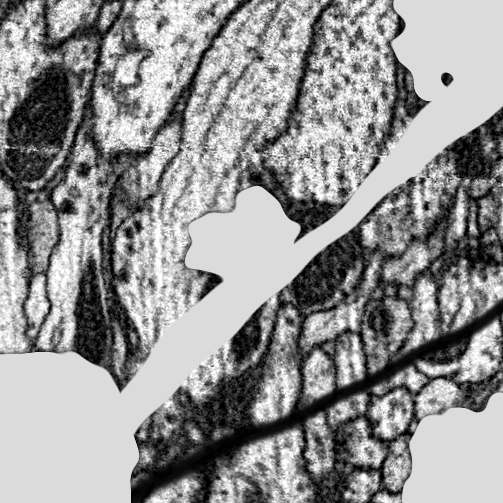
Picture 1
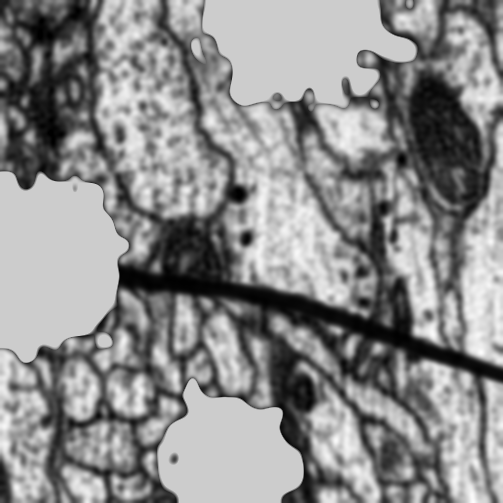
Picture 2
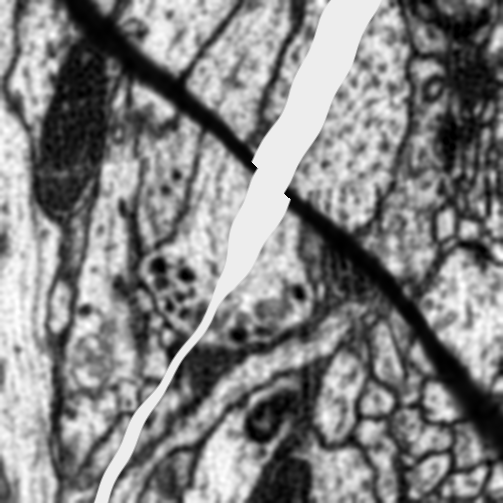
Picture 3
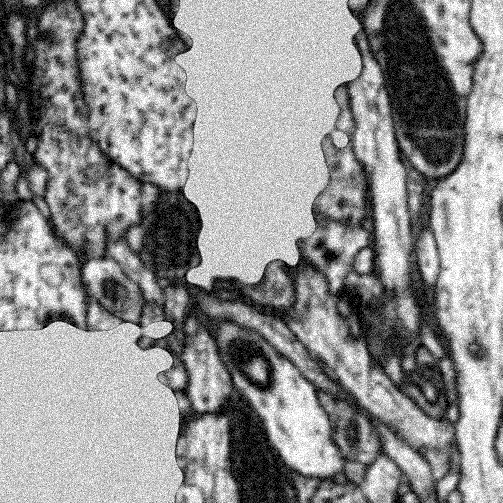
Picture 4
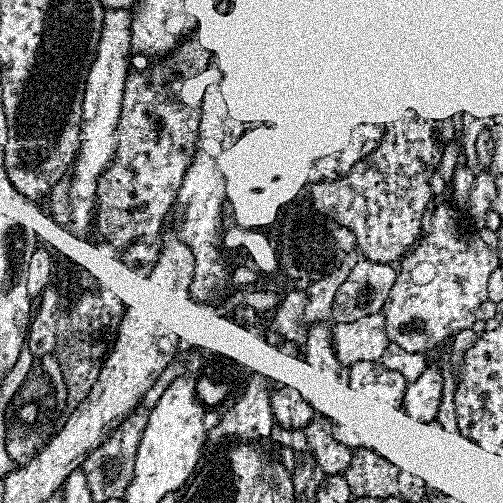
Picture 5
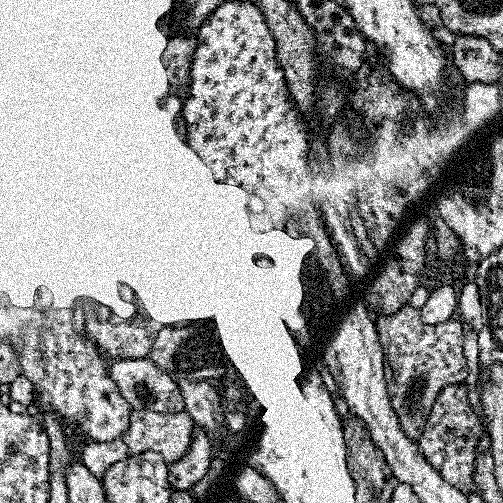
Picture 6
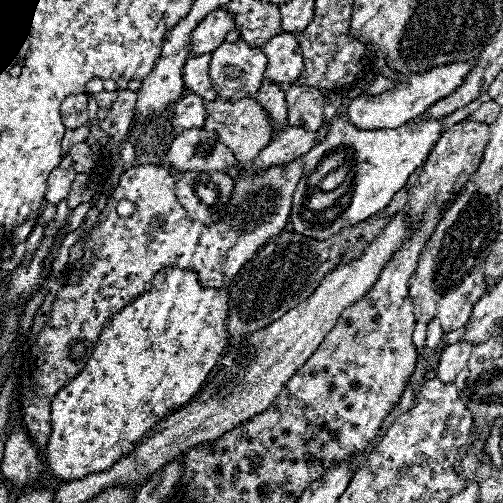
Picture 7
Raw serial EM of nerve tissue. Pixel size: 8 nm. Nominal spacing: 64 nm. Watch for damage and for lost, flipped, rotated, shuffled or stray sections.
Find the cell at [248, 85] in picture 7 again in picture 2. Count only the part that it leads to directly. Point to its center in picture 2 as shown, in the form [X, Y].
[133, 394]

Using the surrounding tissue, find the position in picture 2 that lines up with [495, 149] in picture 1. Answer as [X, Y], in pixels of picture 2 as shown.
[22, 142]

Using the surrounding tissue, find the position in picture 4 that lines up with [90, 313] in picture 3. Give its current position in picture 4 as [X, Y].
[404, 274]

